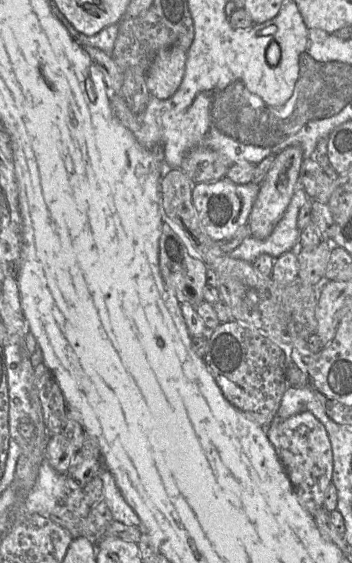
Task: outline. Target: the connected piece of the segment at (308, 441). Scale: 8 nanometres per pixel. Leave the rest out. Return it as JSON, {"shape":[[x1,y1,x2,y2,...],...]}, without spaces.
{"shape":[[302,412,286,419,276,417,265,428,298,502,313,516,316,510,324,508,325,493,332,483,333,454,325,426,311,412]]}

